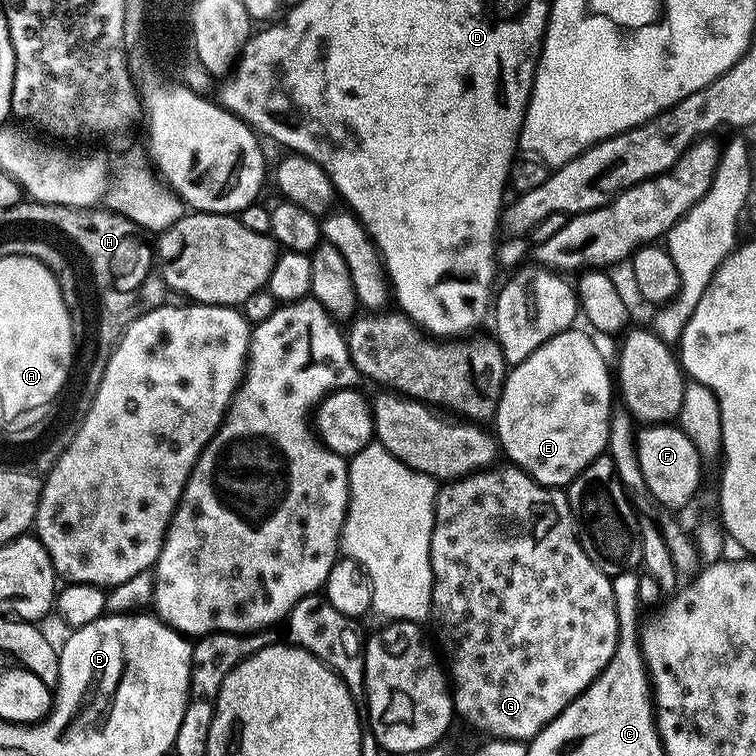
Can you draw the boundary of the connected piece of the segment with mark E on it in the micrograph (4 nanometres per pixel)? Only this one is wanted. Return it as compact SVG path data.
M573 326L562 334L554 334L554 338L538 346L530 358L509 371L494 417L494 436L503 455L508 455L515 467L548 488L564 488L571 484L594 458L605 455L608 446L610 418L614 411L614 376L599 346L578 329Z

